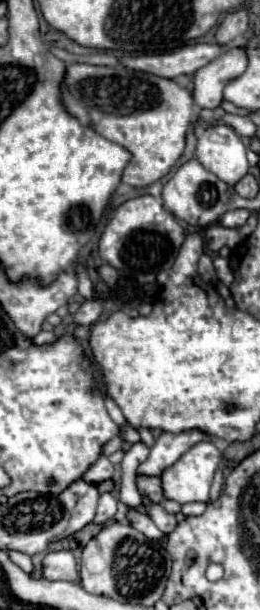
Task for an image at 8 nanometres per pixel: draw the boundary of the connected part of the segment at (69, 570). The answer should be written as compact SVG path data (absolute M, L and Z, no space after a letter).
M59 550L51 552L43 558L43 576L47 580L69 580L77 582L79 580L79 568L69 550Z

